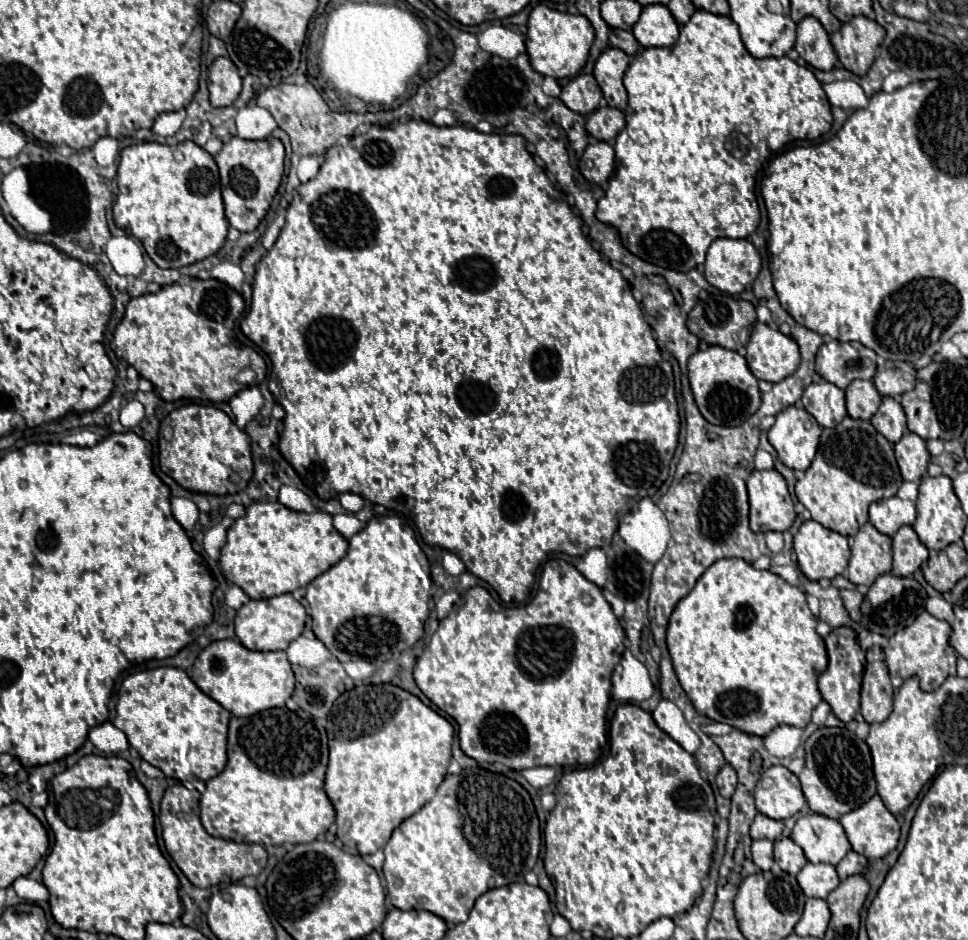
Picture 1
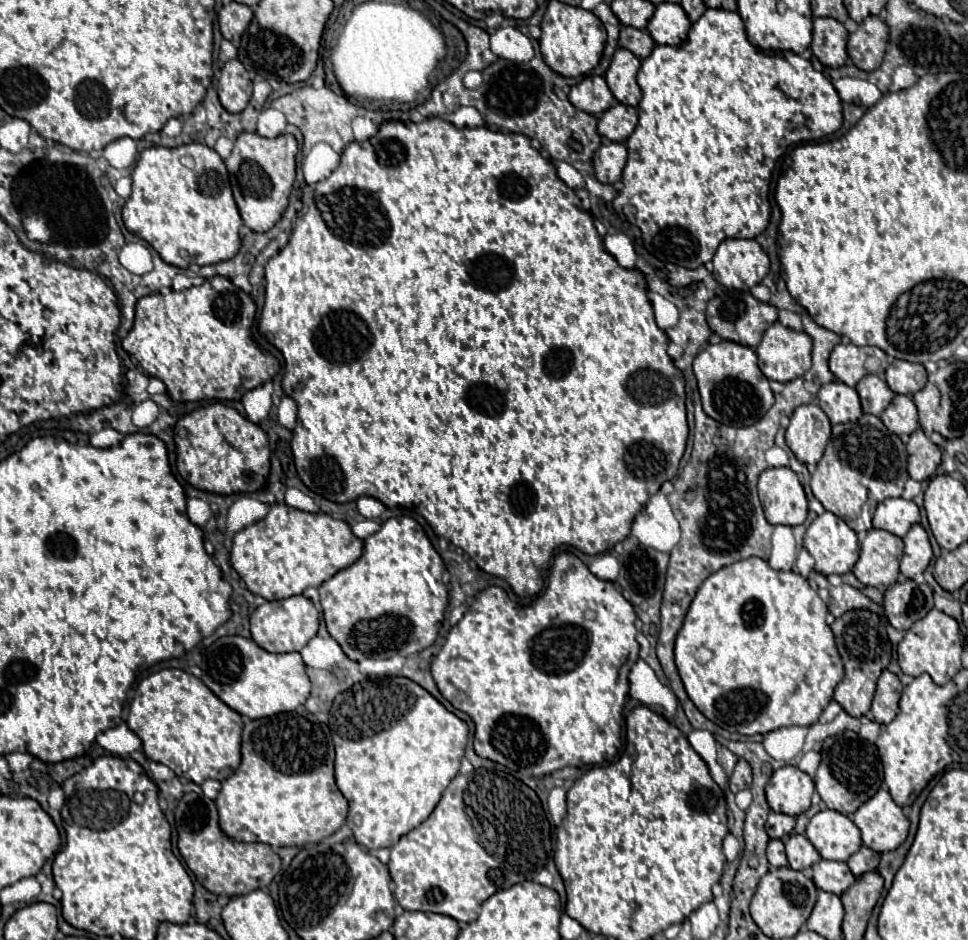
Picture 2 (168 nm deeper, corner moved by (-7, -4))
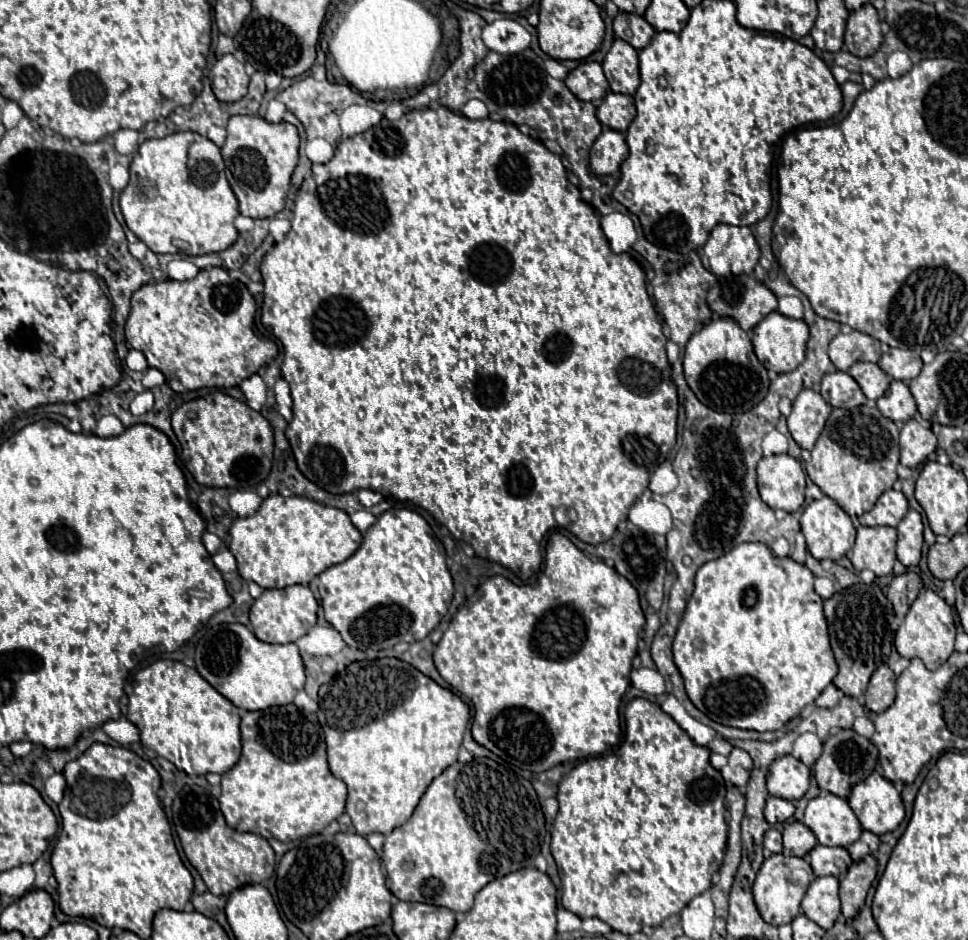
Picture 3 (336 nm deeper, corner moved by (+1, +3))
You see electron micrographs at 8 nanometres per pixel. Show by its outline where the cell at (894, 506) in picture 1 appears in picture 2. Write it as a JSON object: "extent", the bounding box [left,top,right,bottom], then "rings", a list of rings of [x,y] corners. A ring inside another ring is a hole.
{"extent":[874,498,920,536],"rings":[[[888,498],[880,502],[874,514],[874,528],[892,532],[896,536],[904,536],[916,522],[920,522],[918,506],[904,498]]]}

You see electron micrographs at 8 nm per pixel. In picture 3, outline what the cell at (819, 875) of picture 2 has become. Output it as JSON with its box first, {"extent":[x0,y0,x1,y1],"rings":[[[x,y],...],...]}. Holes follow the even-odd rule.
{"extent":[808,845,852,877],"rings":[[[816,845],[808,853],[808,863],[814,871],[814,875],[832,875],[838,877],[840,873],[846,873],[846,869],[852,865],[852,859],[844,847],[824,847]]]}

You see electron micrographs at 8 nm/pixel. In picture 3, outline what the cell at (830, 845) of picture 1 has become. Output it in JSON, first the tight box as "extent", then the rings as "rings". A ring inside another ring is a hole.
{"extent":[802,791,862,847],"rings":[[[826,791],[808,803],[802,823],[816,835],[820,845],[828,847],[848,847],[862,833],[848,801]]]}

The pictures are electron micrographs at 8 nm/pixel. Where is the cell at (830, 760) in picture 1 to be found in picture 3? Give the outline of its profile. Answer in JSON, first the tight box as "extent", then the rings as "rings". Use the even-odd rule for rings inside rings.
{"extent":[814,729,878,799],"rings":[[[836,729],[824,739],[824,751],[814,765],[814,777],[820,789],[830,791],[842,799],[848,799],[852,787],[864,781],[878,763],[878,749],[862,735],[852,729]]]}

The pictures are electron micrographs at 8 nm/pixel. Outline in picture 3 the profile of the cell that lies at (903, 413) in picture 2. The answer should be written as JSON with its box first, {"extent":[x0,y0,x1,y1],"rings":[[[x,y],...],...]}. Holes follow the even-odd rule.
{"extent":[876,381,916,423],"rings":[[[892,381],[888,391],[876,401],[878,411],[894,423],[906,423],[916,415],[914,397],[904,381]]]}

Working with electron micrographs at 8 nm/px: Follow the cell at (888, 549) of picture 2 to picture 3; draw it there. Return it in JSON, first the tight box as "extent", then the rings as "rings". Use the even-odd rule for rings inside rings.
{"extent":[848,527,896,575],"rings":[[[858,527],[856,545],[848,555],[856,571],[870,569],[874,575],[890,575],[896,561],[894,527]]]}

